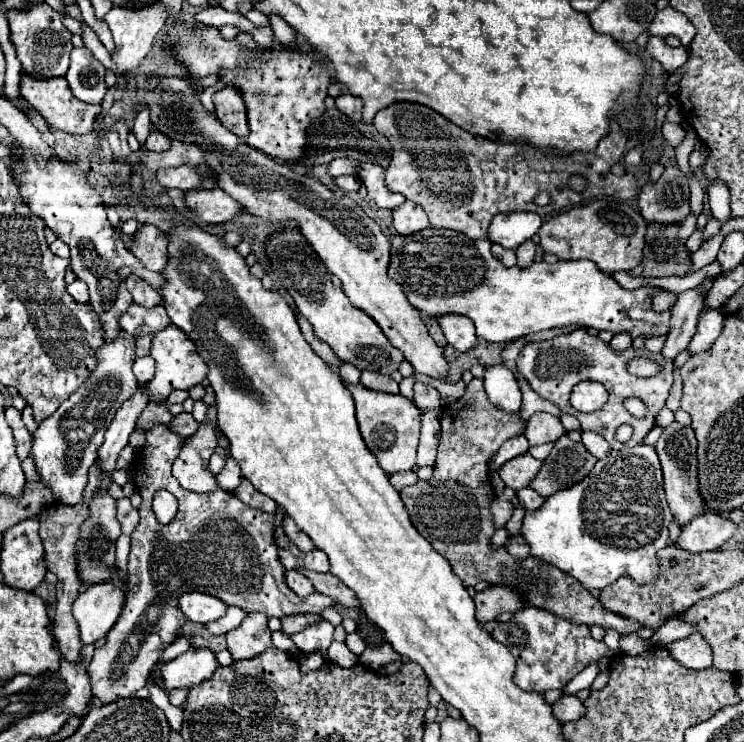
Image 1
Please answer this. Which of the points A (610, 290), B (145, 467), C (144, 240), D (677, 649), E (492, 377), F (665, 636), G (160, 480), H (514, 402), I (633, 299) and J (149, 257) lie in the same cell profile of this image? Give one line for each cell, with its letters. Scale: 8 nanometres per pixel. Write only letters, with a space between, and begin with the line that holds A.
A I
B G
C J
D
E H
F

